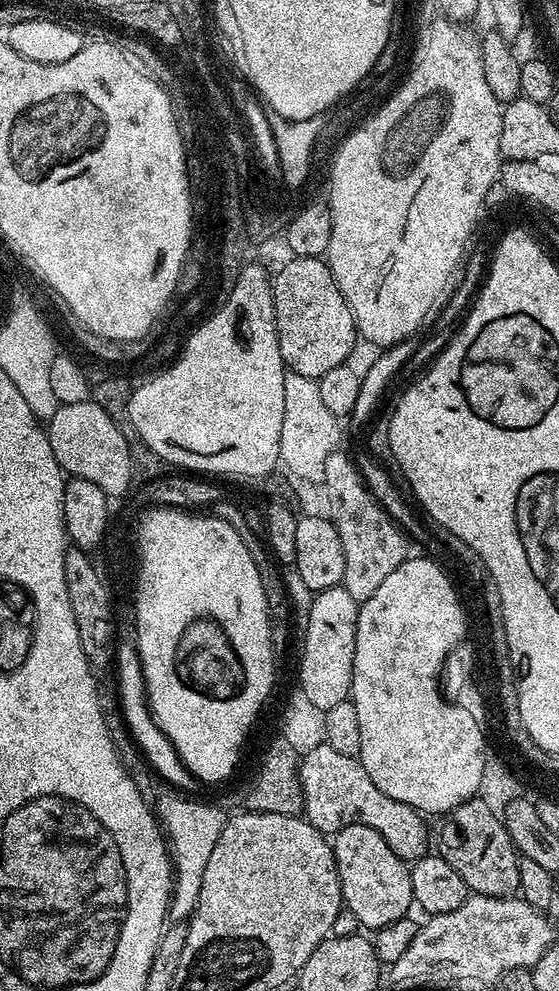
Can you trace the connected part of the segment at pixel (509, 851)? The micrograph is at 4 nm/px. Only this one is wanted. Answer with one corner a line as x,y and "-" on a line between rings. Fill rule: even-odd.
473,798
462,802
453,812
447,813
440,824
440,833
435,833
434,848
440,857
454,870
458,870
462,882
466,882
469,893
477,896
515,897
521,891
520,871
517,865
517,851
512,845
510,834
506,830
503,819
481,798

